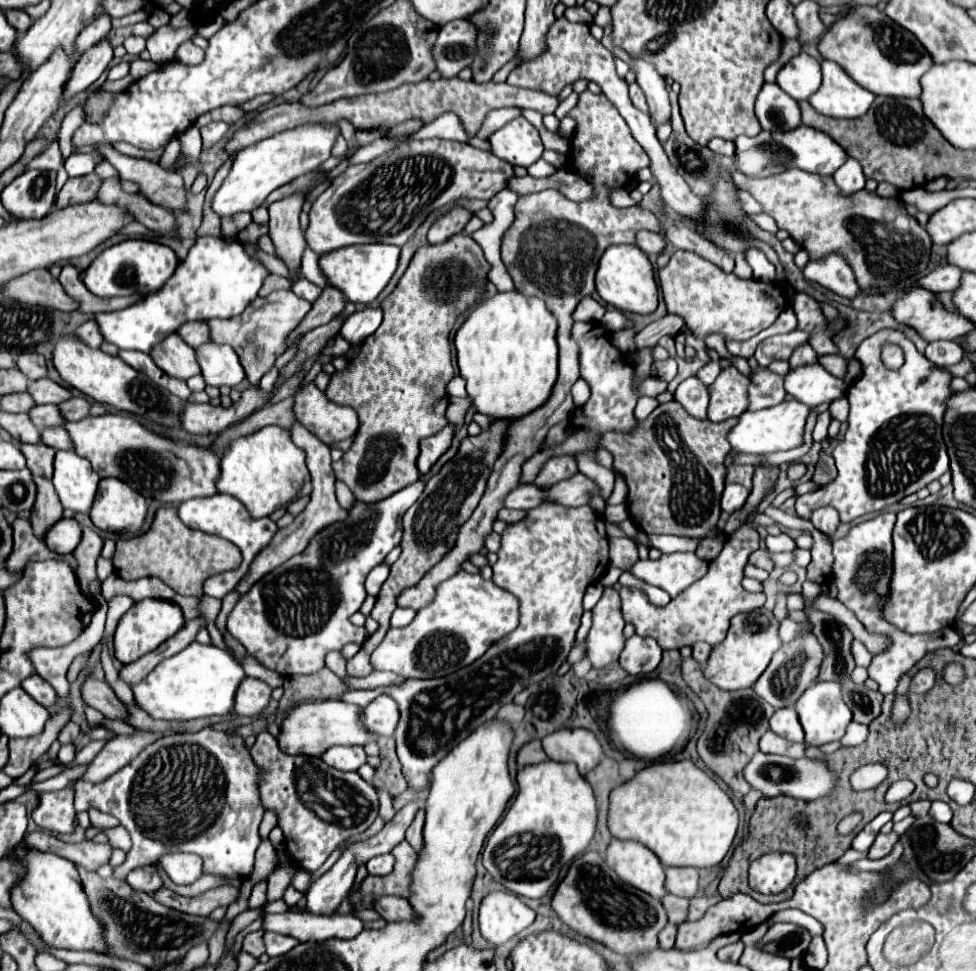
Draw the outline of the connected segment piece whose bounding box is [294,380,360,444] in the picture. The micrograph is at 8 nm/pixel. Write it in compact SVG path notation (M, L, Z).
M304 382L294 394L294 414L308 430L312 430L322 442L336 444L356 434L360 420L356 410L340 406L326 398L322 390L312 382Z

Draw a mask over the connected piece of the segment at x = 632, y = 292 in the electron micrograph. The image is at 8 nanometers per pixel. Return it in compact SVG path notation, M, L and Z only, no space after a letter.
M616 244L606 248L596 270L596 290L606 304L622 312L650 314L658 306L658 286L654 282L652 264L636 244Z

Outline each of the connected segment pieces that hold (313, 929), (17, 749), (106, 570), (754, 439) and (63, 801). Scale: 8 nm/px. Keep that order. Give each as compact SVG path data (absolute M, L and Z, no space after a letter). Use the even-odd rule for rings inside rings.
M288 910L284 914L264 914L264 932L278 932L296 938L298 942L324 942L332 938L354 938L364 928L364 922L354 916L340 916L334 918L314 918L314 914L306 914L300 910Z
M62 710L60 714L52 716L50 722L46 722L46 730L38 738L10 740L10 744L8 744L10 758L8 758L6 766L2 768L2 772L8 774L10 778L22 776L50 748L50 744L56 740L58 732L66 726L68 720L70 720L70 710Z
M100 556L97 562L97 576L100 581L104 581L113 572L114 568L112 562Z
M796 400L780 402L772 408L764 408L764 410L756 410L756 412L750 412L750 410L744 412L738 418L738 424L726 434L726 440L730 444L732 454L726 456L724 464L732 466L738 454L772 454L772 452L790 450L790 448L800 446L808 412L810 412L810 408L802 406Z
M64 788L60 792L38 794L40 804L34 808L32 818L42 830L50 832L72 832L76 822L74 810L74 790Z

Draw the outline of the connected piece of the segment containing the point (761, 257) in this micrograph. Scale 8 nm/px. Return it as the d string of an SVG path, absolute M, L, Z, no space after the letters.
M748 248L746 250L746 258L754 270L754 278L756 280L768 280L768 282L774 282L776 280L776 270L774 266L768 262L766 254L758 248Z

